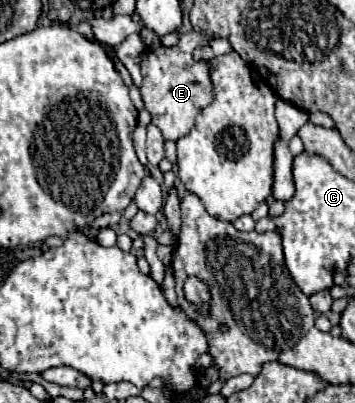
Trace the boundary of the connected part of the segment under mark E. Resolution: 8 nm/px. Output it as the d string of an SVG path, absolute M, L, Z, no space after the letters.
M191 31L191 33L183 33L179 43L171 49L167 47L147 49L141 55L141 75L143 75L143 83L139 87L141 99L145 103L145 109L151 113L151 123L157 125L163 137L169 141L177 141L179 137L185 137L191 131L199 109L209 105L213 99L213 85L209 77L211 65L209 61L193 59L193 49L209 41L211 39L207 35Z

